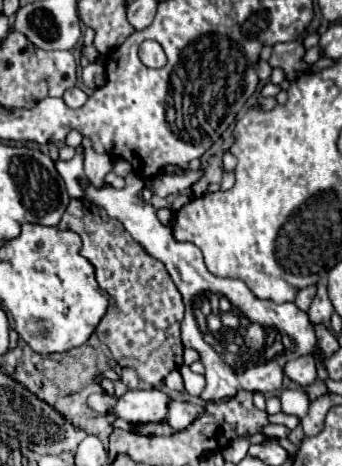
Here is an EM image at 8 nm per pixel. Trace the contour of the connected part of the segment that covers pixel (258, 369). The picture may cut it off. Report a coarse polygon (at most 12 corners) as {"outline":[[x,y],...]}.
{"outline":[[86,185],[162,261],[182,293],[184,347],[206,367],[202,401],[274,393],[314,353],[294,303],[212,275],[140,197]]}

